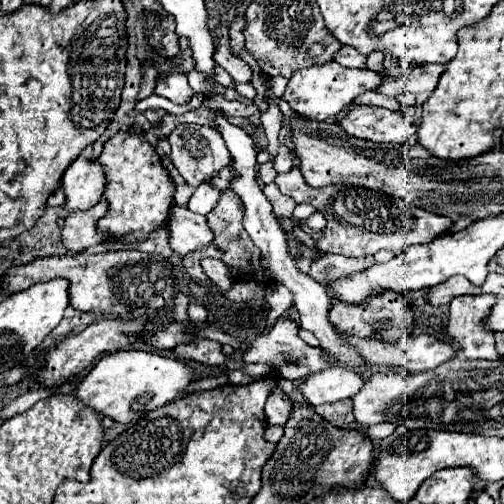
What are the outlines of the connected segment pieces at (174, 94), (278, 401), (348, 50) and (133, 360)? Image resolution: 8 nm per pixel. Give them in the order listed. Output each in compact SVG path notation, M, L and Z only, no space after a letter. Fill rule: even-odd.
M169 75L167 79L157 83L155 93L167 97L175 105L187 105L191 101L191 97L195 95L195 91L189 87L185 75Z
M271 393L267 403L265 403L265 415L267 415L267 423L269 425L285 425L291 413L291 403L283 401L279 395Z
M343 45L333 59L337 63L341 63L343 67L365 67L365 63L367 63L367 57L349 45Z
M129 349L105 355L77 387L77 397L101 415L119 423L129 423L143 417L147 411L159 409L175 399L191 385L195 369L175 357L165 357L153 351Z

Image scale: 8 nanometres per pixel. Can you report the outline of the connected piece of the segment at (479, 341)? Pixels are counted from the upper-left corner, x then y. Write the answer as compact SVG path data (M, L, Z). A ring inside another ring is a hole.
M461 295L449 303L447 335L455 339L467 359L499 361L501 355L495 349L494 332L481 327L481 319L495 305L497 295Z

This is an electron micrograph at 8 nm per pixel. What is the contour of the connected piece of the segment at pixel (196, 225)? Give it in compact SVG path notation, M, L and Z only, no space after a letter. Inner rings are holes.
M173 205L169 221L169 245L175 253L187 255L213 243L213 231L203 215L191 213L187 207Z

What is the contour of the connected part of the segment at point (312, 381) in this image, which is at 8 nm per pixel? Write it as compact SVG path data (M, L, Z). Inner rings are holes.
M337 365L337 367L329 367L325 371L309 375L301 391L303 391L303 397L317 407L323 403L351 399L361 391L363 381L365 381L363 375L355 375L355 371L347 371L347 367Z

